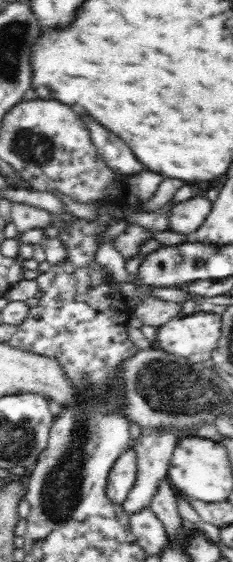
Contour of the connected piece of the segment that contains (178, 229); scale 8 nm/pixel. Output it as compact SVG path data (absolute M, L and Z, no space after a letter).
M196 194L173 207L169 216L170 228L174 233L192 235L210 214L211 200L206 194Z

